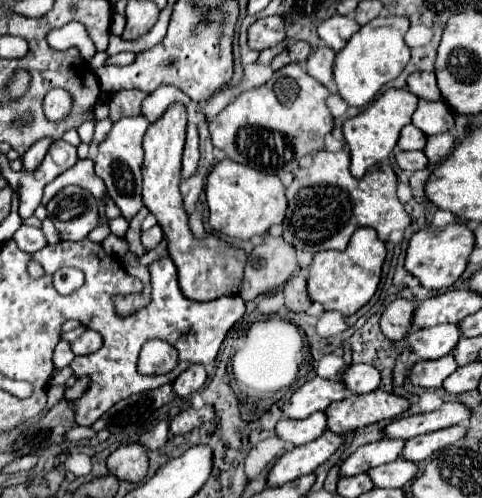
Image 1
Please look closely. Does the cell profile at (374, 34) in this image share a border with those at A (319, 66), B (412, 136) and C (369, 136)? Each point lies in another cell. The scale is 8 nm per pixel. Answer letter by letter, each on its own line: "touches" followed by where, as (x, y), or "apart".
A: touches (333, 68)
B: apart
C: touches (375, 97)

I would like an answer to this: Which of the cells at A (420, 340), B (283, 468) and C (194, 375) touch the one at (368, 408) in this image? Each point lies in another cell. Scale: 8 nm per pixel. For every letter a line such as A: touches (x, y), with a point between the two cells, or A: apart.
A: apart
B: touches (335, 431)
C: apart

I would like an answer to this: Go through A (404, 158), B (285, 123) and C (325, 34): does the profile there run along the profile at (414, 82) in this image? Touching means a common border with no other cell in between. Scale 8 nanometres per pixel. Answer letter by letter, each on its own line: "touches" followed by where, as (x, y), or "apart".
A: apart
B: apart
C: apart

